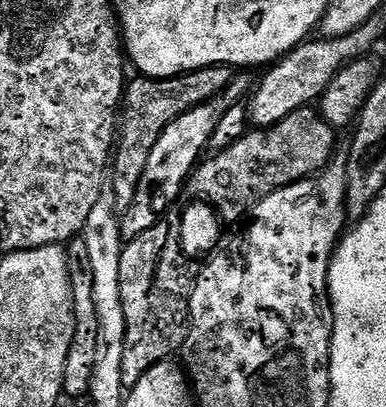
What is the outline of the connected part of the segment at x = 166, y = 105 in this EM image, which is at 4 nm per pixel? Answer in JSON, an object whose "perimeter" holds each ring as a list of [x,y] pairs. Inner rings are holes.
{"perimeter":[[[231,67],[199,68],[197,72],[186,72],[183,76],[174,76],[171,80],[153,80],[136,78],[127,85],[122,101],[122,129],[118,134],[118,149],[114,160],[114,189],[121,209],[128,209],[134,194],[140,185],[142,174],[146,171],[146,162],[166,126],[174,122],[191,108],[212,100],[218,93],[232,83],[234,72]]]}

